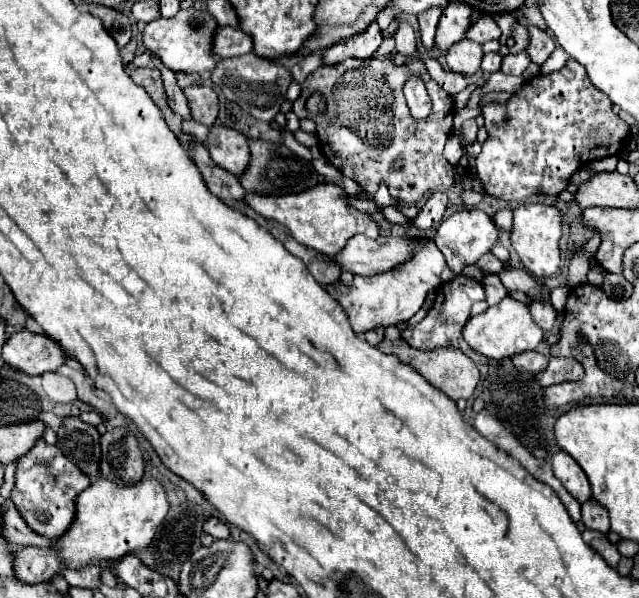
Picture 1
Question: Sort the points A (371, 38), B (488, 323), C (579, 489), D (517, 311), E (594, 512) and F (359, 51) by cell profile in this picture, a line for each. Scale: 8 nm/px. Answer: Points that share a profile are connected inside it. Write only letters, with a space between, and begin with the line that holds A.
A F
B D
C
E

